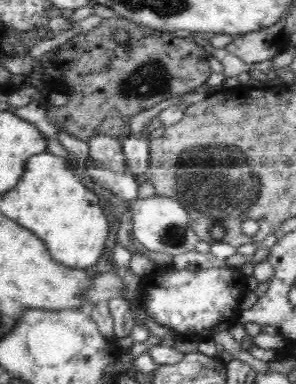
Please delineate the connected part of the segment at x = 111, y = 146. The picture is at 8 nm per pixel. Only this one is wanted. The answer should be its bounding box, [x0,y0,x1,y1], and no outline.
[87,134,127,171]

